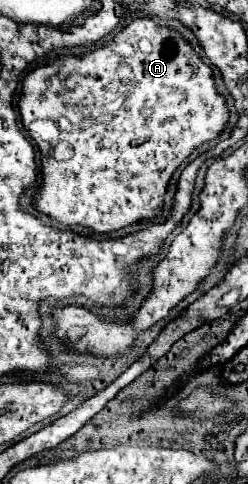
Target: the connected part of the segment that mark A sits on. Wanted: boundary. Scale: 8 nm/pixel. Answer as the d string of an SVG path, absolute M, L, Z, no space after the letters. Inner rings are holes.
M149 18L133 20L119 34L115 34L115 38L109 44L105 44L103 48L87 52L85 56L61 56L61 58L51 60L47 66L39 66L33 72L29 72L25 82L23 82L23 96L19 100L19 112L21 112L21 120L23 120L23 126L25 126L27 134L35 140L35 144L41 152L43 184L37 192L37 210L61 220L63 224L89 226L97 234L105 234L105 232L113 232L113 230L131 226L141 218L155 218L157 212L163 206L163 194L165 194L165 188L167 188L175 168L193 152L193 148L213 140L229 120L225 100L215 90L215 84L213 84L213 78L211 78L211 68L201 62L197 52L193 52L193 48L181 38L181 34L177 34L169 28L157 26ZM101 116L111 116L111 122L109 124L95 124L95 126L85 128L85 130L79 128L81 120L101 118Z

